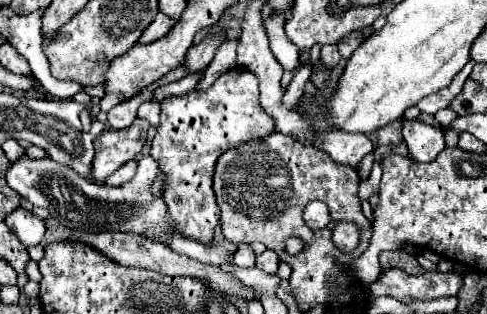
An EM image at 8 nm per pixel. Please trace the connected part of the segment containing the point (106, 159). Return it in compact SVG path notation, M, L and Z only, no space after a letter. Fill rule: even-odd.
M136 118L130 128L124 130L104 130L96 140L96 156L92 164L92 174L96 182L116 172L128 160L134 160L146 142L146 132L150 124L144 118Z

